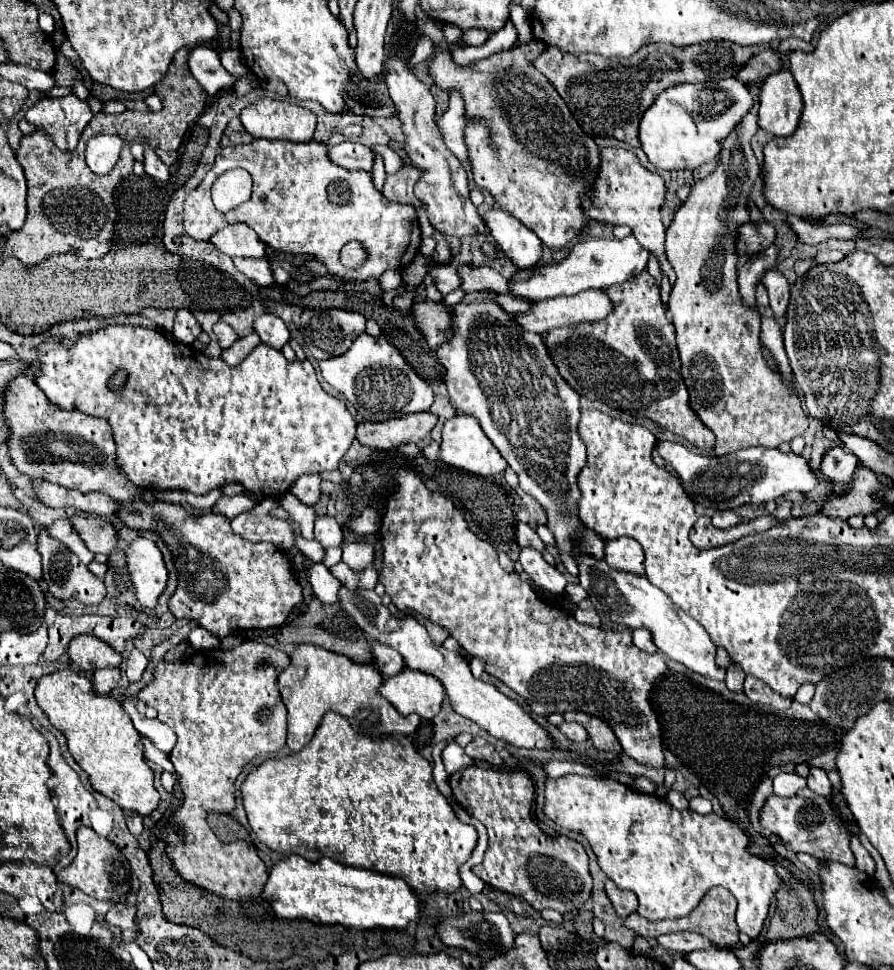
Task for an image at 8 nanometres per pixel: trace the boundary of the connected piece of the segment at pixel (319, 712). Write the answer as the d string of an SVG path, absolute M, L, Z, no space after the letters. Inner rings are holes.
M300 644L290 654L290 664L278 674L278 688L284 706L288 708L288 748L300 752L314 736L322 716L326 712L338 712L346 716L358 734L378 738L378 724L382 734L402 732L412 734L420 724L418 714L402 716L386 698L378 694L382 676L374 664L358 664L342 654L334 654L314 644Z

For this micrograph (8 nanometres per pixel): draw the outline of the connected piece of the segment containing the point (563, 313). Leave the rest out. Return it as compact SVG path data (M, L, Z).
M586 290L568 298L550 298L530 304L528 312L512 314L514 322L528 332L544 334L554 326L568 326L582 320L602 320L610 312L610 300L602 290Z

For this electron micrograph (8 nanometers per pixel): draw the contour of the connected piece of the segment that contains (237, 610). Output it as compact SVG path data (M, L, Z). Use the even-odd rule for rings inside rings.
M18 376L10 382L4 416L10 426L10 458L22 474L84 494L108 494L118 500L116 516L122 524L152 530L166 542L178 572L176 592L168 600L168 608L176 618L194 620L216 638L224 638L250 628L278 628L302 604L302 586L294 576L294 566L278 546L242 540L232 532L230 520L214 512L194 516L180 504L146 504L142 500L144 490L118 470L108 420L86 416L78 410L60 410L28 376Z

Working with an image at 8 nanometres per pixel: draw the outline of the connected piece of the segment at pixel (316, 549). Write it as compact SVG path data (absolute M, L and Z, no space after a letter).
M296 535L295 546L302 554L312 558L314 562L322 562L324 560L324 548L318 542L314 542L314 540L304 540L302 536Z

